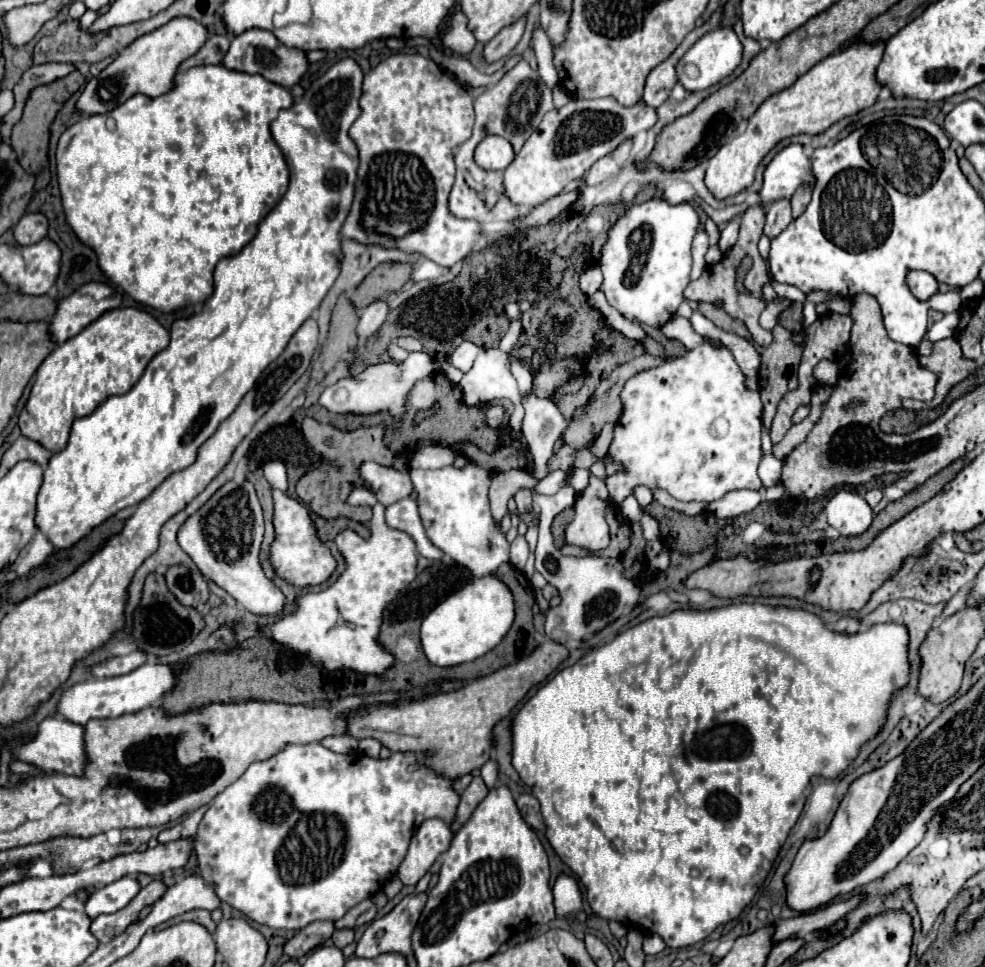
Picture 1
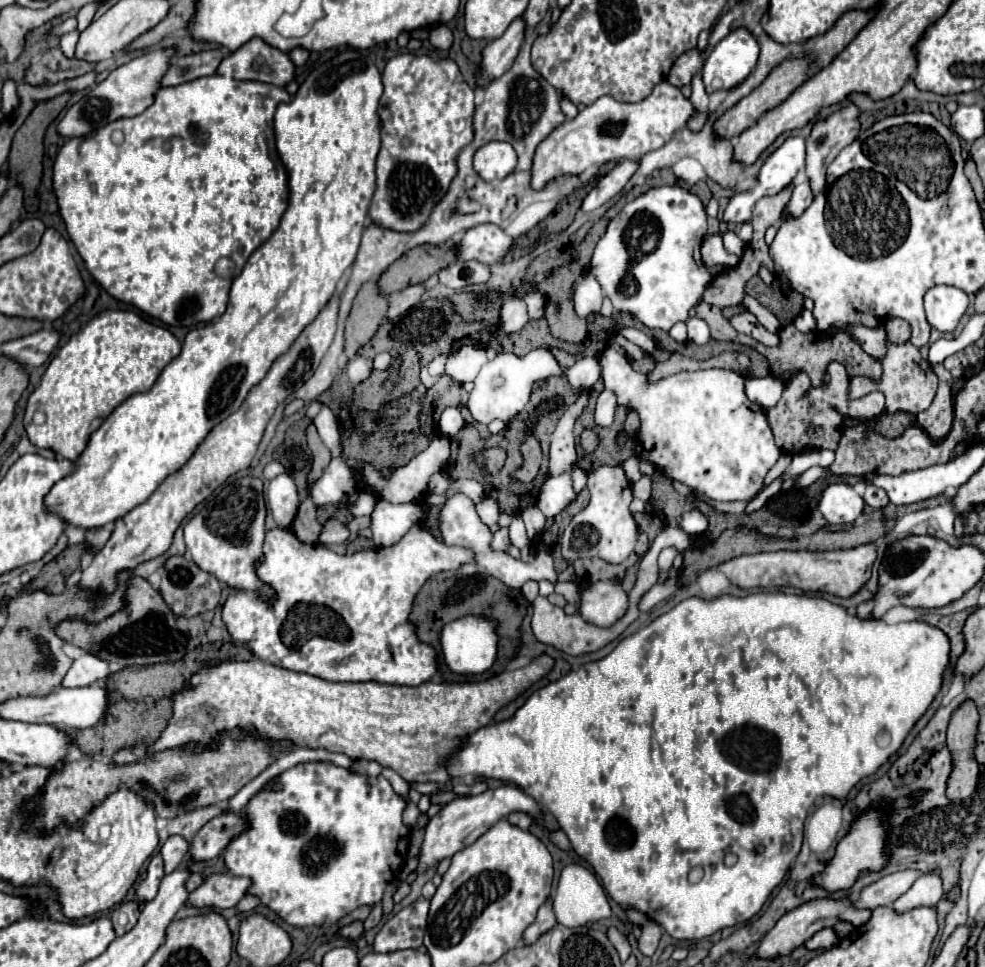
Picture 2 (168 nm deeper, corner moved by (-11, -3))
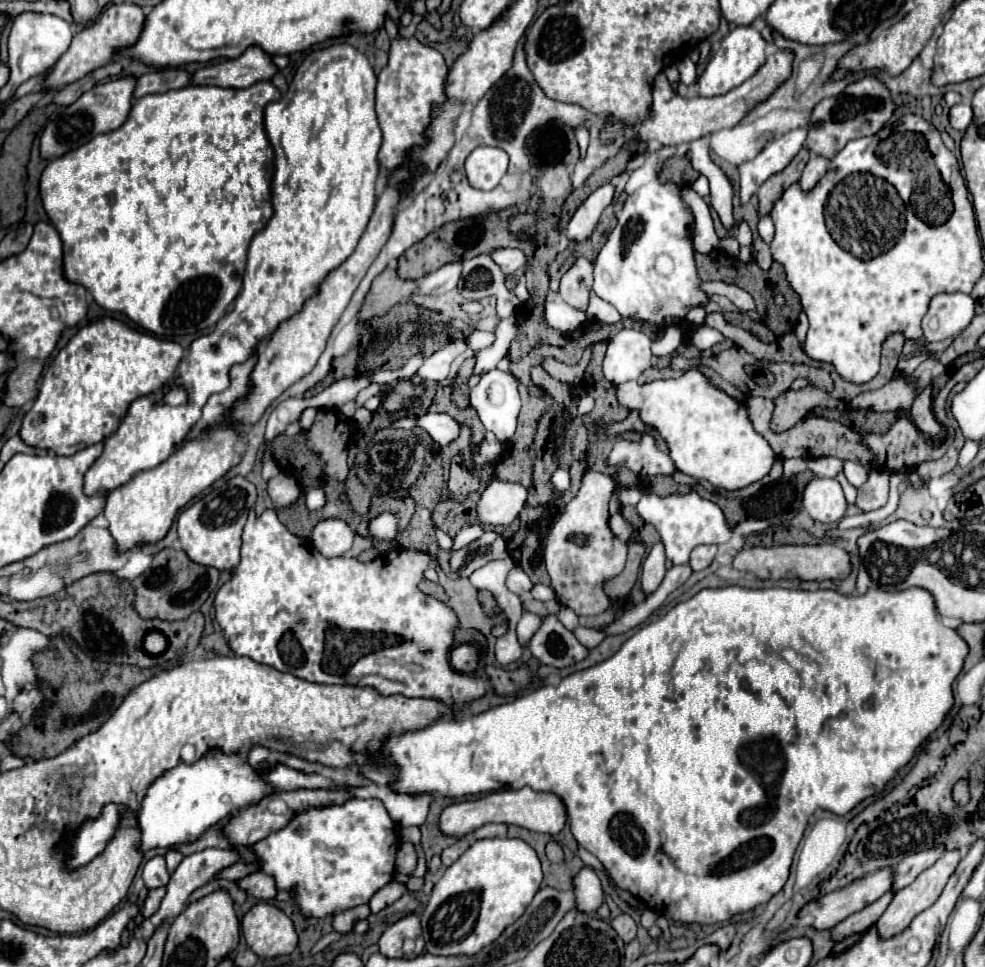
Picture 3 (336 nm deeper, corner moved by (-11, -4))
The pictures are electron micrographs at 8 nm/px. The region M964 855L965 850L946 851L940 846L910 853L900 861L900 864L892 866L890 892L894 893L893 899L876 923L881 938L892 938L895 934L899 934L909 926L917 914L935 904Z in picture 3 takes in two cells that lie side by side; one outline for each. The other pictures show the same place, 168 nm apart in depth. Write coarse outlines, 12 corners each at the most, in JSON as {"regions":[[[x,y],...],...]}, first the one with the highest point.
{"regions":[[[943,846],[910,853],[892,866],[890,892],[897,893],[933,866]],[[944,852],[894,893],[876,923],[892,938],[935,904],[964,855]]]}

